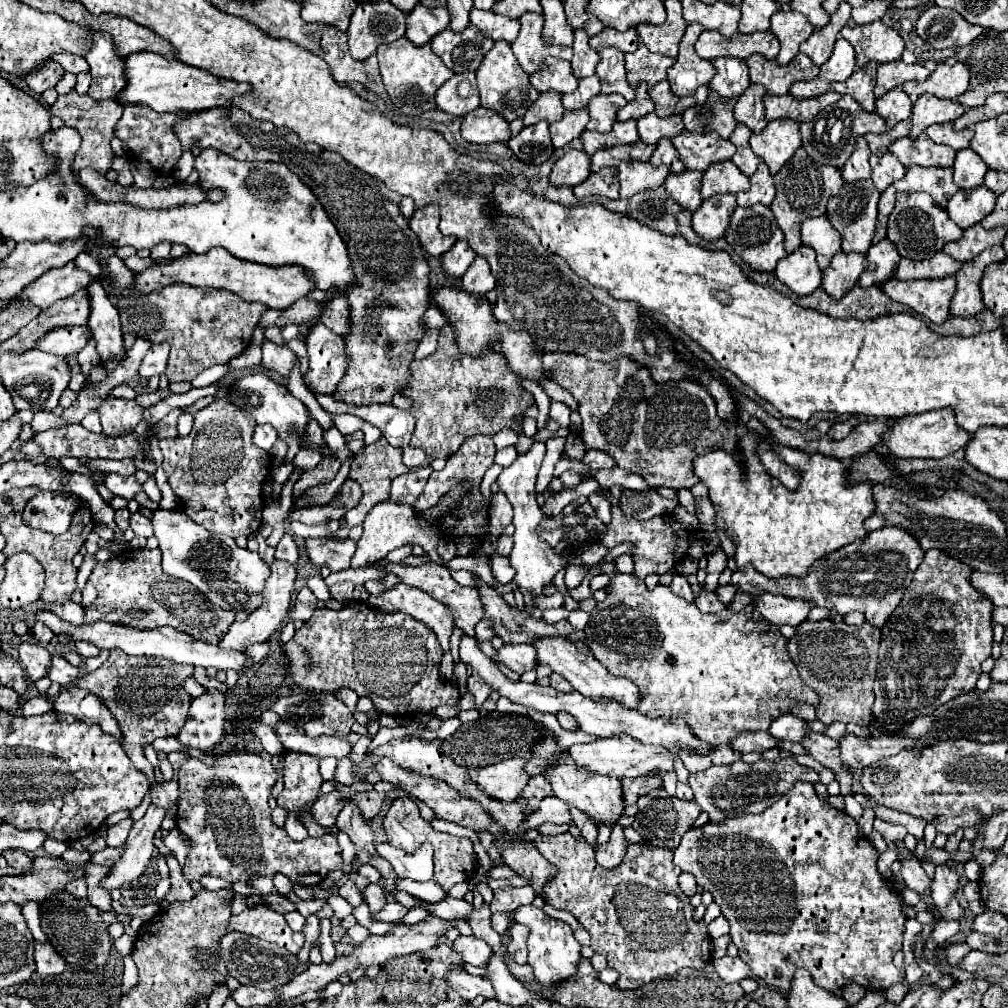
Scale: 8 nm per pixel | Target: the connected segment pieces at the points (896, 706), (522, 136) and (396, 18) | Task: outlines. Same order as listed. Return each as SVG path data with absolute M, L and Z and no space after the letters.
M929 549L925 551L925 559L923 563L917 567L915 575L913 575L913 581L909 585L909 589L905 591L905 597L901 599L901 603L897 605L897 609L891 613L889 621L885 623L885 627L881 629L881 647L879 647L879 667L877 667L877 677L875 677L875 687L873 687L873 693L875 693L875 705L873 705L873 715L877 717L879 723L887 725L889 731L893 731L897 725L903 725L919 715L927 715L931 713L931 709L947 703L949 699L965 693L965 691L971 691L975 689L975 681L979 679L981 675L981 663L991 655L991 643L993 643L993 631L991 631L991 611L993 611L993 605L977 591L973 589L973 585L969 583L969 577L971 577L971 567L967 567L965 563L949 557L947 553L941 553L939 549Z
M539 121L537 125L531 125L531 127L523 127L523 131L515 139L507 141L513 155L519 161L529 163L529 165L545 163L553 153L553 145L551 145L547 127L549 125L545 121Z
M359 3L347 29L353 59L369 59L381 43L391 43L405 33L405 13L391 3Z

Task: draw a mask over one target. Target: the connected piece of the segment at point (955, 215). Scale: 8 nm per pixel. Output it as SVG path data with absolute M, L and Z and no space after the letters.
M985 185L969 189L969 191L959 191L947 203L949 219L955 221L961 229L967 229L979 223L983 217L987 217L993 211L995 199L997 199L995 193L987 189Z

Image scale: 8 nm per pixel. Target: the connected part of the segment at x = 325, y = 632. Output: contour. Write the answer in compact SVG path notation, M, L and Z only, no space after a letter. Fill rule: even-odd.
M357 601L345 603L339 611L317 609L285 651L299 687L323 693L349 687L357 695L371 697L375 709L387 715L415 715L459 701L458 687L439 677L443 651L437 635L403 613L377 613ZM303 649L309 651L309 659Z

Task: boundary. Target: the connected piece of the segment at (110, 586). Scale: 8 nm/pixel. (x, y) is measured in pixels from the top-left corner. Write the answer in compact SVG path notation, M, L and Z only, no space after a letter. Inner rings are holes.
M131 549L109 561L99 561L87 581L97 589L97 599L85 607L85 623L95 623L101 619L137 629L169 625L209 645L217 645L227 633L229 625L235 621L231 611L211 605L211 601L203 593L197 593L197 589L187 581L165 575L161 569L159 549Z

